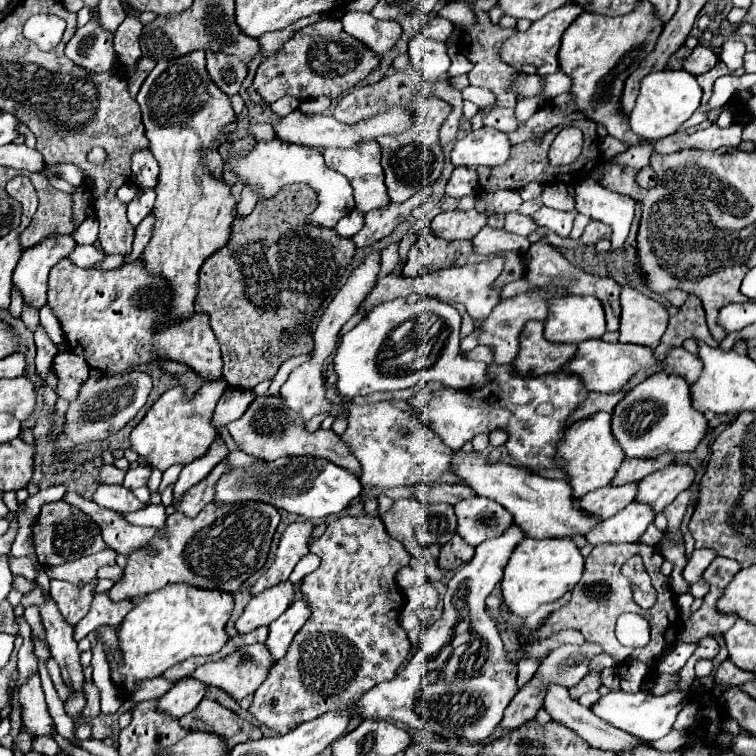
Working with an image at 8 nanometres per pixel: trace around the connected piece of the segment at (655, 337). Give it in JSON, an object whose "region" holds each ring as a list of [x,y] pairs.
{"region":[[[630,283],[622,285],[620,303],[622,303],[620,341],[656,347],[670,319],[668,309],[662,303],[648,299]]]}

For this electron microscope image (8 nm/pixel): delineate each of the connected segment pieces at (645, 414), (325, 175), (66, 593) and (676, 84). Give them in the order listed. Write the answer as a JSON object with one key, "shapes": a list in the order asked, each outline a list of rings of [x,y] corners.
{"shapes":[[[[654,373],[646,377],[614,407],[612,431],[626,451],[626,457],[658,457],[666,451],[694,451],[704,439],[706,429],[708,419],[692,407],[690,385],[676,375]]],[[[272,139],[270,143],[258,141],[256,147],[248,155],[242,155],[236,161],[232,161],[232,167],[234,167],[236,175],[240,175],[244,179],[244,183],[252,183],[252,185],[258,187],[260,197],[276,195],[280,191],[280,187],[288,185],[288,183],[310,181],[310,185],[312,185],[312,189],[316,191],[316,197],[318,197],[318,207],[310,215],[312,225],[334,227],[338,223],[338,219],[342,219],[344,215],[348,215],[350,211],[356,209],[354,191],[352,191],[348,179],[344,175],[328,169],[324,165],[322,153],[312,149],[312,147],[284,143],[280,139]]],[[[50,579],[50,595],[56,601],[62,617],[68,623],[76,625],[86,615],[86,611],[90,609],[92,597],[94,597],[96,583],[98,583],[98,579],[90,581],[86,587],[80,589],[78,585],[72,585],[68,581]]],[[[662,69],[652,71],[640,81],[640,93],[636,99],[636,107],[630,115],[630,127],[636,135],[656,141],[676,133],[680,123],[684,123],[698,107],[702,99],[702,87],[696,77],[684,69]]]]}

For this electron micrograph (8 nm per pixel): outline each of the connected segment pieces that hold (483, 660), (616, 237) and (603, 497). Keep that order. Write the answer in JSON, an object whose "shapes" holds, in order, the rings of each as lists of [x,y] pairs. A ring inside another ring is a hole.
{"shapes":[[[[512,523],[502,535],[494,539],[486,539],[476,547],[472,561],[464,563],[456,569],[454,577],[448,581],[448,591],[444,595],[444,613],[442,617],[424,629],[420,635],[418,651],[410,659],[410,663],[398,671],[394,681],[380,683],[356,703],[358,713],[362,717],[378,717],[378,719],[392,719],[394,723],[402,723],[410,729],[420,729],[426,735],[444,735],[444,737],[458,737],[468,741],[484,741],[492,735],[498,727],[502,713],[510,699],[516,695],[516,661],[508,659],[502,649],[502,639],[498,635],[496,623],[488,617],[484,599],[492,593],[496,583],[502,581],[504,567],[516,549],[516,545],[524,539],[522,527]]],[[[584,179],[576,185],[576,209],[590,219],[610,225],[614,231],[612,249],[620,249],[634,221],[636,201],[628,195],[608,191],[592,179]]],[[[626,483],[626,485],[620,485],[620,487],[608,485],[608,487],[594,489],[588,495],[580,497],[578,507],[598,515],[600,519],[608,519],[610,515],[616,515],[628,503],[632,503],[636,493],[638,493],[638,483]]]]}

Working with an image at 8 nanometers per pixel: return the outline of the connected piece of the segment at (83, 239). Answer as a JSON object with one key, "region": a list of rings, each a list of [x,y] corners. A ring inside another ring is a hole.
{"region":[[[88,217],[74,233],[76,243],[96,243],[98,239],[98,219],[96,217]]]}

